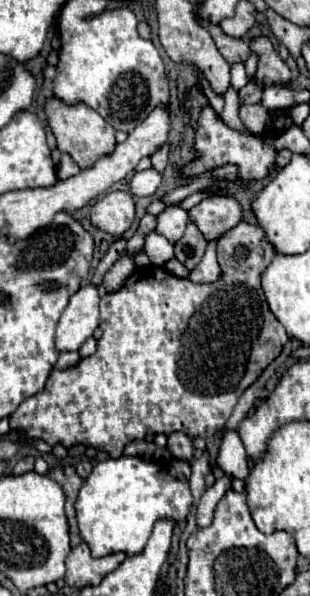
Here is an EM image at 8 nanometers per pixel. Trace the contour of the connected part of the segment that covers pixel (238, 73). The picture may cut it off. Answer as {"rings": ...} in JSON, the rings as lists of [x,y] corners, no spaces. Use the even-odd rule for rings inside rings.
{"rings":[[[242,62],[231,65],[231,86],[235,90],[240,90],[248,82],[248,76]]]}

